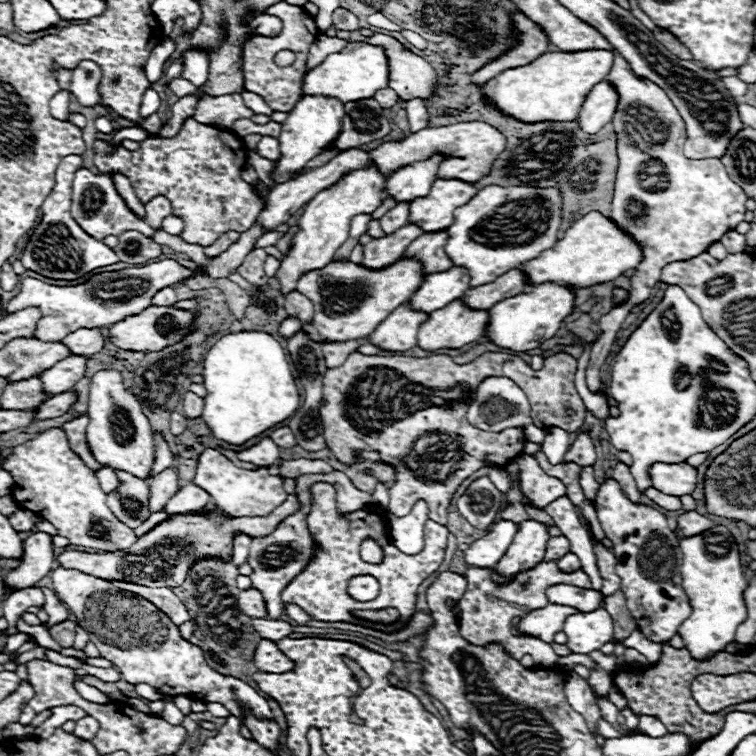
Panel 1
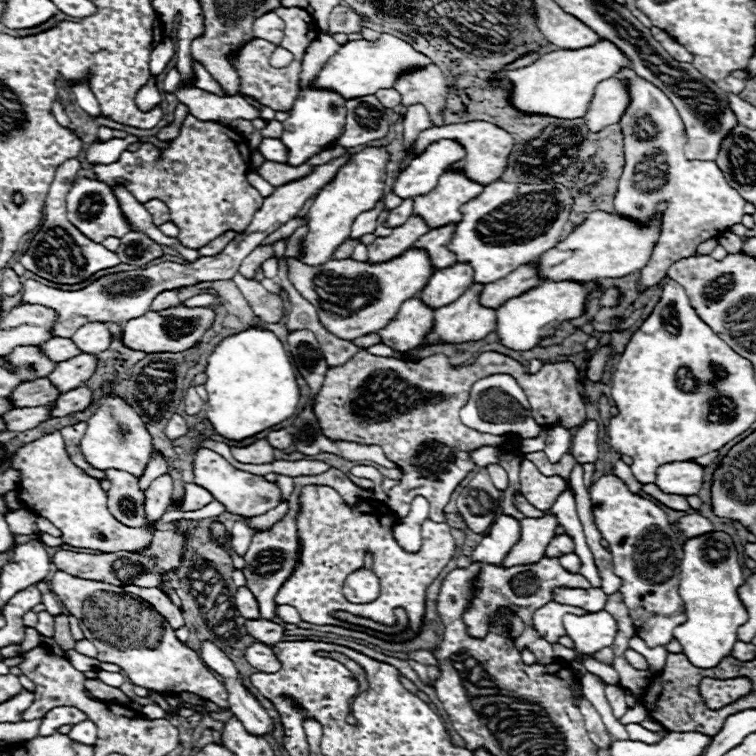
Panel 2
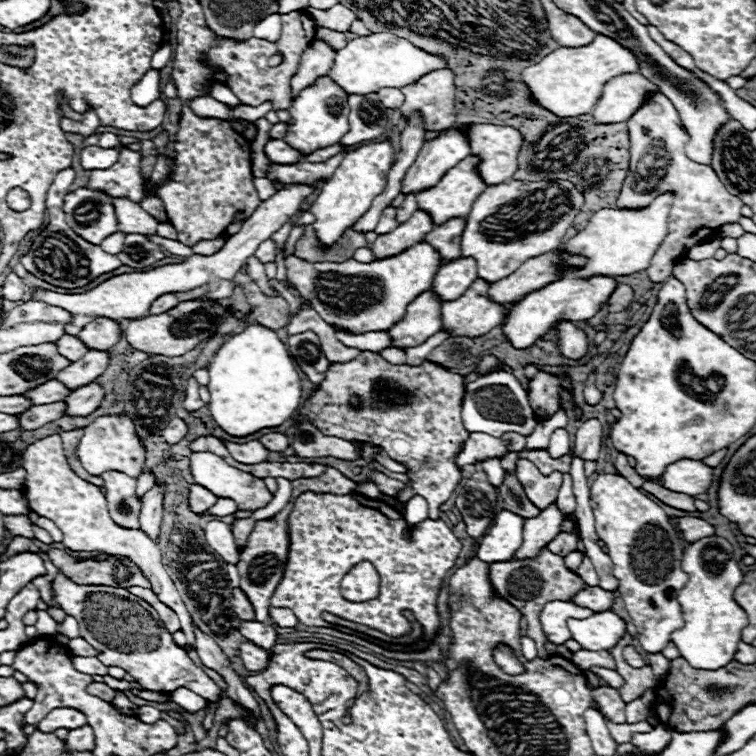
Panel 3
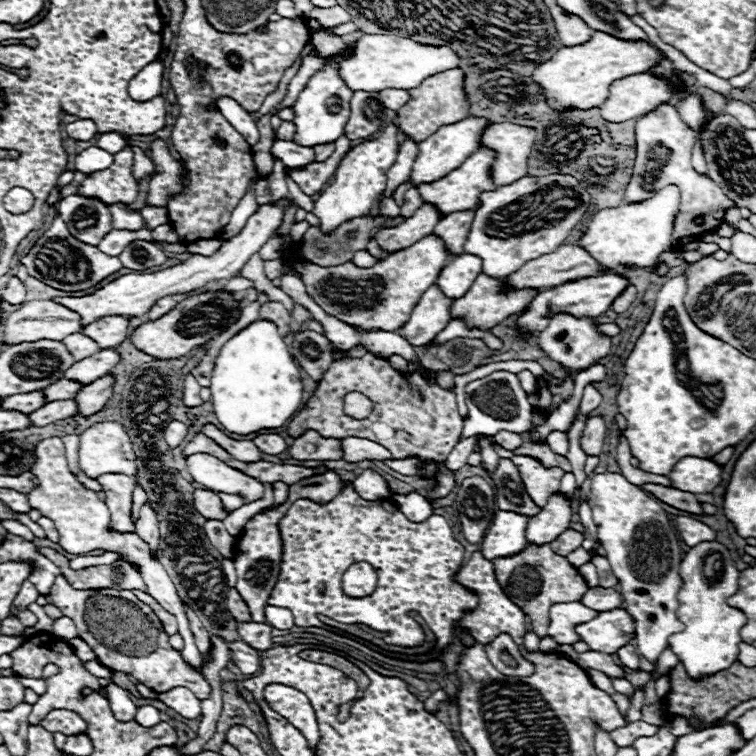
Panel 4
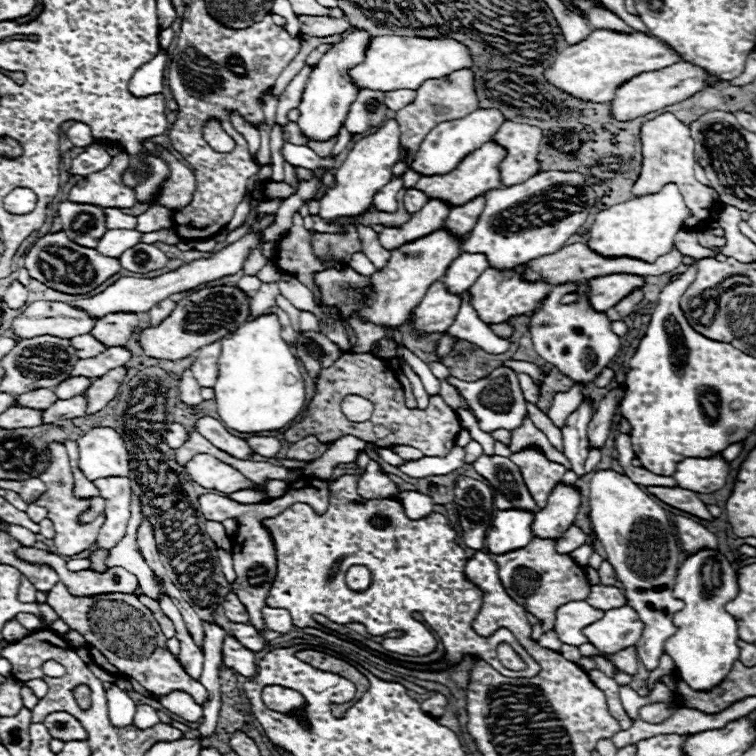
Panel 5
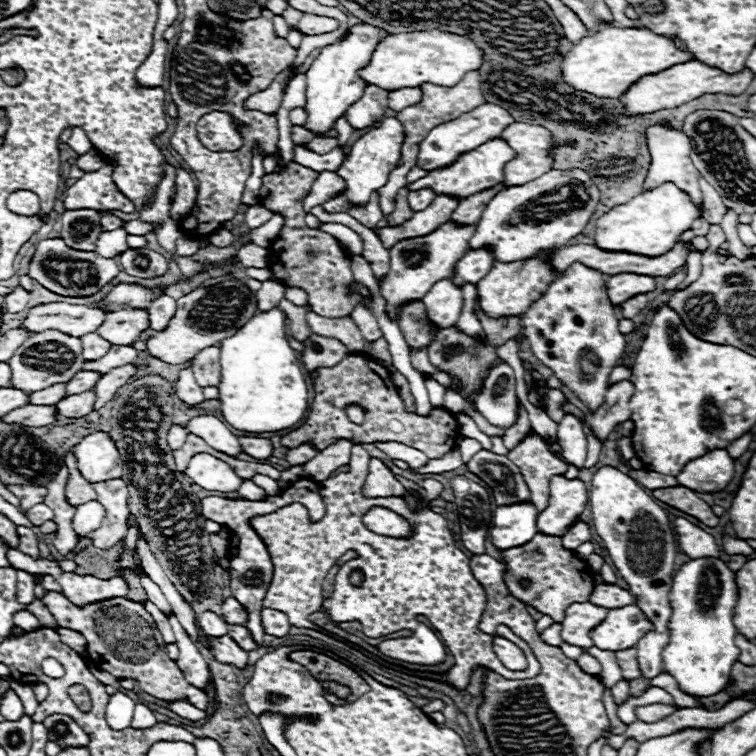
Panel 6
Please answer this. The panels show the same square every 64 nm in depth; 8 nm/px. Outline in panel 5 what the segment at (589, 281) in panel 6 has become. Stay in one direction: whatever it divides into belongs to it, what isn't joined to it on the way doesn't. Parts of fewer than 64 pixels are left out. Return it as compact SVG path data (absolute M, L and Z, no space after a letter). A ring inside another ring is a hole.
M590 280L554 286L530 314L528 330L532 346L540 358L556 366L572 382L584 382L586 386L592 386L594 378L616 358L620 350L620 336L612 332L612 320L606 316L606 312L596 312L590 306L588 282ZM570 292L578 292L578 300L572 304L562 304L562 296Z

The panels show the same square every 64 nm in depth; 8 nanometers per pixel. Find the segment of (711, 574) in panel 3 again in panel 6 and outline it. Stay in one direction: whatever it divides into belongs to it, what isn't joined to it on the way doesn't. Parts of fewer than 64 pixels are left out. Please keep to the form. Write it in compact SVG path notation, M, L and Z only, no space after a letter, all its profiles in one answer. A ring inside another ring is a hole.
M720 558L690 560L676 572L670 590L670 642L662 652L662 664L664 672L676 678L684 694L706 698L726 688L732 664L738 662L740 654L734 644L736 626L732 622L736 598L734 572Z

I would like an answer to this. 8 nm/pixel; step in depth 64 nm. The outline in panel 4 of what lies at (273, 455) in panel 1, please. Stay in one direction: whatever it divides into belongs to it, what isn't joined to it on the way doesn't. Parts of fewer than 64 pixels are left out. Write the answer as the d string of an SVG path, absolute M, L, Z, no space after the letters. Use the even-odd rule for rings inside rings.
M204 424L202 432L208 438L214 438L214 442L218 442L218 446L222 446L224 450L228 450L228 454L232 454L234 458L238 458L240 462L258 462L260 460L260 450L250 442L250 440L234 440L228 438L218 426L214 424Z

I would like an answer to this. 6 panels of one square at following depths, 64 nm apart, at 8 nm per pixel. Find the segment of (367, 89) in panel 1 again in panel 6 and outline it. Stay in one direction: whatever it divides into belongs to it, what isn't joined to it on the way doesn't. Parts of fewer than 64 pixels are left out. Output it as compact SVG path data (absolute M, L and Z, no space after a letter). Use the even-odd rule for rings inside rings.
M424 30L424 32L390 34L386 40L378 44L370 64L362 68L358 74L368 84L386 90L416 88L426 82L440 86L456 86L466 76L466 72L480 70L482 62L484 62L484 52L474 44L474 40L454 32Z

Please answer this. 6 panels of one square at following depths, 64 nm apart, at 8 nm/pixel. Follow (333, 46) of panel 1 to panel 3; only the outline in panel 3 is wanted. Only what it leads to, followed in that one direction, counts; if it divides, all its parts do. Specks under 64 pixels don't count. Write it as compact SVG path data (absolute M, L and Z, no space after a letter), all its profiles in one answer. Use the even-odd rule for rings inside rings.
M314 40L302 54L302 62L298 74L292 78L292 98L298 96L300 90L310 86L318 76L326 74L334 62L334 50L328 48L324 42Z

